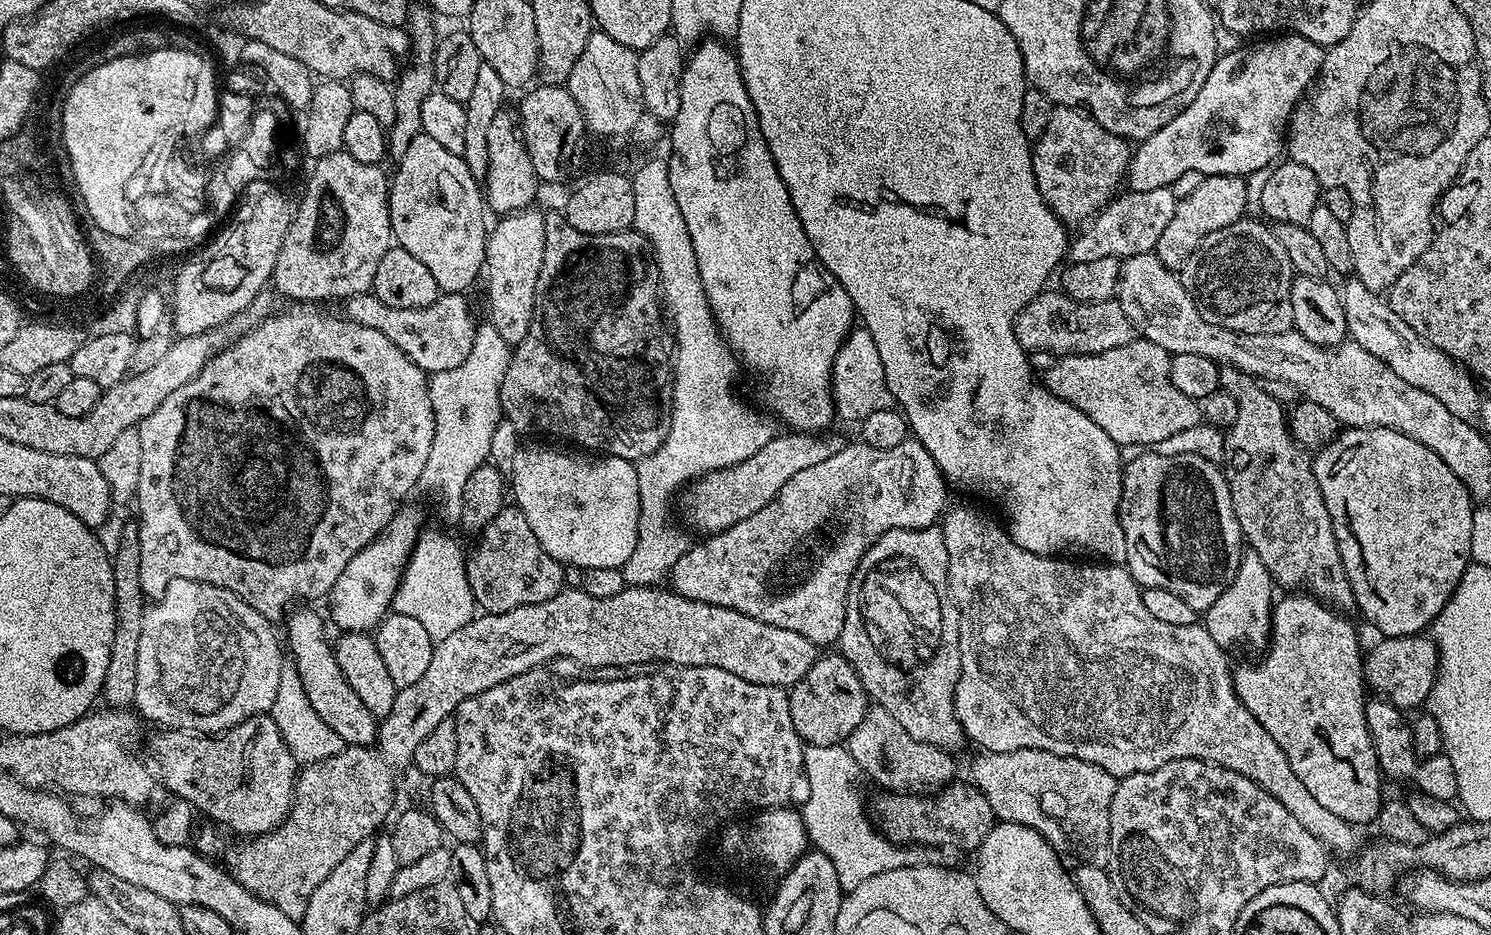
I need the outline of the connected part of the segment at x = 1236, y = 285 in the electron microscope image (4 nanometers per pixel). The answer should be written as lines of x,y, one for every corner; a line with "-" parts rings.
1245,218
1234,222
1234,226
1225,226
1223,230
1214,230
1190,254
1190,262
1182,270
1184,288
1192,295
1202,318
1214,322
1214,326
1226,326
1231,332
1242,334
1282,334
1293,331
1294,310
1290,306
1290,286
1293,270
1286,250
1282,250
1278,238
1274,238
1272,228
1267,223

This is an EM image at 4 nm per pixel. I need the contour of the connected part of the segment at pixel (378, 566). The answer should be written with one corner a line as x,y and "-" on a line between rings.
401,506
400,509
394,514
394,518
385,526
384,531
380,533
379,536
375,536
372,539
372,543
366,545
358,554
354,554
354,558
350,558
350,562
346,562
346,570
342,570
342,574
338,574
338,582
334,582
332,591
328,593
326,597
326,603
328,603
328,612
327,615
330,617
332,615
332,620
334,623
340,627
339,631
341,633
346,632
368,632
369,630
375,629
379,625
380,621
384,619
385,616
389,615
390,609
392,607
392,599
396,593
396,588
400,585
400,577
404,574
404,568
408,565
408,560
412,556
412,552
416,548
416,542
420,539
420,533
422,531
422,525
424,516
416,508
408,508
409,506

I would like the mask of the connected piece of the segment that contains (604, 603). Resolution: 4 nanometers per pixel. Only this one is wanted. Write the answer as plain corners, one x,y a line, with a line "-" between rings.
625,586
622,594
614,594
614,598
594,598
581,589
565,588
554,598
546,598
546,602
518,606
502,614
477,614
455,634
435,641
426,674
422,674
418,682
402,689
402,694
396,697
396,736
405,750
416,748
418,742
422,742
438,722
449,719
466,698
474,698
474,694
482,694
482,690
490,690
490,686
498,686
518,674
547,665
547,660
577,660
588,668
616,668
612,670
632,670
657,662
678,666
718,666
718,670
730,670
738,674
738,678
746,678
746,682
788,690
799,682
810,666
814,666
817,658
818,645
810,642
810,638
802,638
802,634
794,634
794,630
782,630
782,626
758,622
758,618
738,614
738,610
726,606
679,596
664,586

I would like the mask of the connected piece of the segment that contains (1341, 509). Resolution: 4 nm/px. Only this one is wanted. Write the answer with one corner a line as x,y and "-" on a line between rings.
1345,427
1337,432
1332,441
1315,453
1312,461
1314,478
1318,478
1318,490
1322,490
1322,502
1326,502
1326,510
1334,526
1334,538
1338,542
1338,554
1342,554
1342,566
1348,575
1352,593
1356,595
1356,608
1374,627
1385,636
1415,636
1423,633
1431,625
1438,613
1446,606
1452,591
1460,585
1460,579
1468,569
1472,547
1470,546
1470,530
1472,529
1472,513
1474,501
1466,490
1464,483
1438,458
1434,450
1422,446
1414,438
1402,434
1393,428
1350,428

